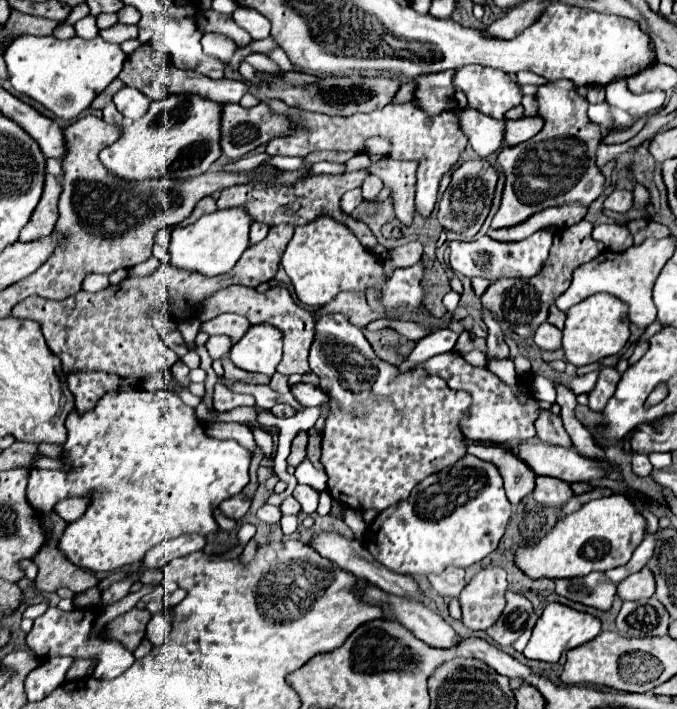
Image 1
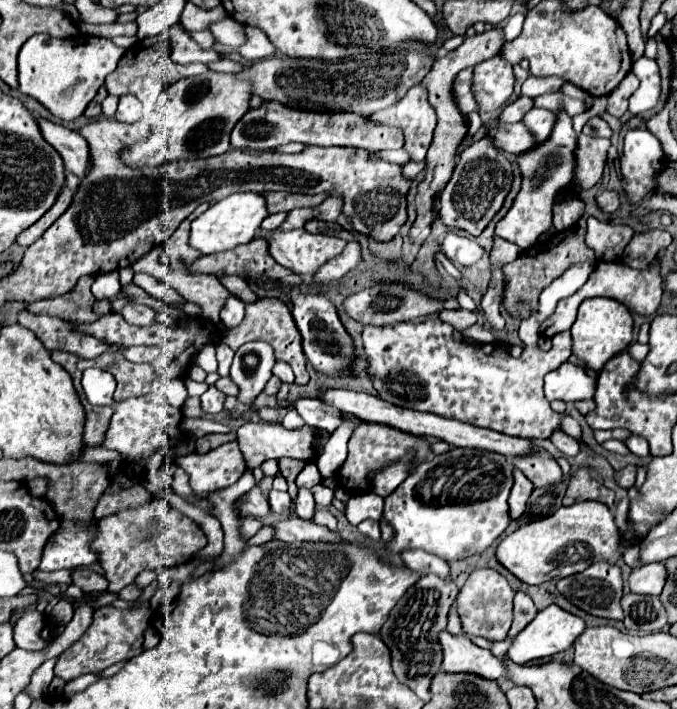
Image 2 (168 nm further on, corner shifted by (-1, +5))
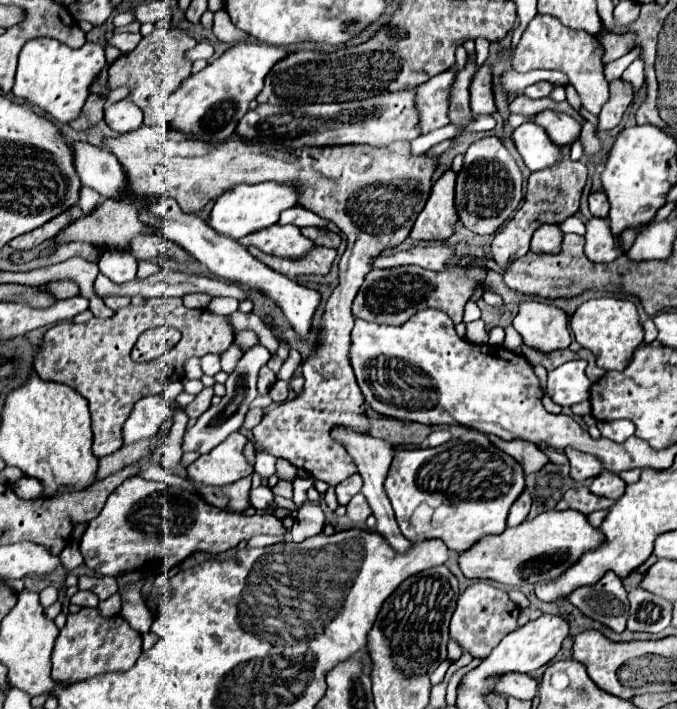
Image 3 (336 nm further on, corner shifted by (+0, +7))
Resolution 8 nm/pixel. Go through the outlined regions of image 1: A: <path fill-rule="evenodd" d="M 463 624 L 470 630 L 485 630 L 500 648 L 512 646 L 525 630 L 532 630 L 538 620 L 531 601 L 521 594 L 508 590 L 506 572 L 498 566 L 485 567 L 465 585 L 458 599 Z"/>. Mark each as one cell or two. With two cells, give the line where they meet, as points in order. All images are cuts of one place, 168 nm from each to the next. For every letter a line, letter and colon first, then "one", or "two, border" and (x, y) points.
A: two, border (508, 590), (504, 594), (505, 604), (501, 613), (494, 622), (484, 629)

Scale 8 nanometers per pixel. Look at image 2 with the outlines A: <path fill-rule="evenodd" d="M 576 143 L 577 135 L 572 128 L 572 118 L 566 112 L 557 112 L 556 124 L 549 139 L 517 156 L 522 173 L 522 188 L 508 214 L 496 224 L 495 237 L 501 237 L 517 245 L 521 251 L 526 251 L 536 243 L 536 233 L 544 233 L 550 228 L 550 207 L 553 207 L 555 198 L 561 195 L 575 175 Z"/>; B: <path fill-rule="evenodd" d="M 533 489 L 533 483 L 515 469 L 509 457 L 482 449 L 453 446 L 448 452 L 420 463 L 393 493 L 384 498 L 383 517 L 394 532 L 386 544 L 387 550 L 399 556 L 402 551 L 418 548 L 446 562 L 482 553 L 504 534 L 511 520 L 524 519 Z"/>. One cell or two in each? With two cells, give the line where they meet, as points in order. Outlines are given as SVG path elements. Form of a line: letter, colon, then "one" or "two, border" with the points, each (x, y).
A: one
B: two, border (515, 469), (512, 472), (513, 482), (507, 498), (508, 513), (511, 519)

